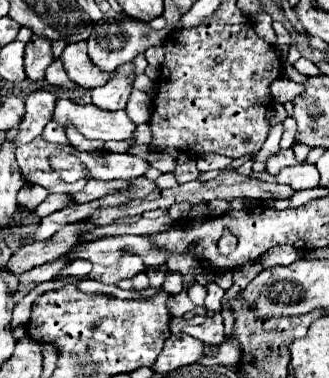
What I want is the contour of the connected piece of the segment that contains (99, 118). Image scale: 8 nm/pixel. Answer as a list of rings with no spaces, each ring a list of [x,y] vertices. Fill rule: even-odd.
[[[57,92],[53,120],[59,122],[63,128],[75,126],[77,132],[81,132],[89,140],[131,140],[133,138],[133,130],[135,130],[135,124],[127,118],[125,110],[103,112],[103,110],[95,108],[95,104],[77,104],[77,102],[61,96],[61,92]]]

